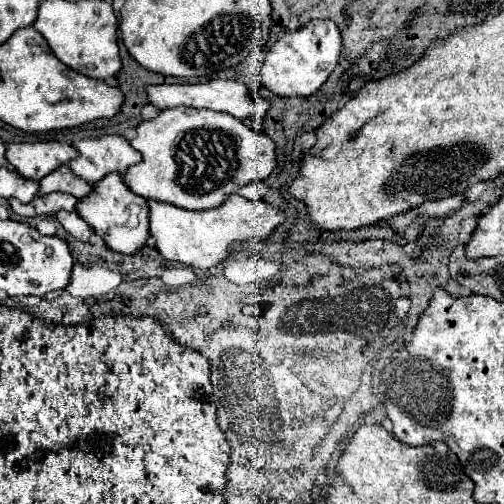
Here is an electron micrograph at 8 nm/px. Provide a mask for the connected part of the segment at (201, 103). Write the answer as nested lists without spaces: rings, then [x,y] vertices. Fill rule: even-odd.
[[[210,80],[204,84],[162,84],[162,86],[148,86],[150,104],[158,108],[176,108],[176,106],[190,106],[190,108],[208,108],[216,112],[228,112],[238,120],[256,120],[264,122],[266,112],[270,108],[270,102],[252,90],[248,90],[244,84],[236,80]]]

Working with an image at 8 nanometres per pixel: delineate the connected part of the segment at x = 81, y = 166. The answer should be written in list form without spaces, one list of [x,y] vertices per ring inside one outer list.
[[[122,136],[86,138],[74,142],[74,148],[80,150],[80,156],[70,162],[70,170],[88,184],[96,184],[110,172],[124,174],[132,164],[142,160],[142,154]]]

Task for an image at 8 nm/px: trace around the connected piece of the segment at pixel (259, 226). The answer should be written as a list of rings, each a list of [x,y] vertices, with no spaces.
[[[232,194],[222,206],[212,210],[184,210],[174,208],[172,204],[148,202],[150,204],[150,232],[156,238],[156,248],[166,260],[180,262],[190,268],[208,270],[226,260],[236,242],[254,242],[266,244],[272,232],[286,220],[286,214],[280,208],[270,206],[264,200],[248,200]]]

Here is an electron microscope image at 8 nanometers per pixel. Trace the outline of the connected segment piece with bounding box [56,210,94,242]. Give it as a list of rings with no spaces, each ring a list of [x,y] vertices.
[[[60,210],[56,214],[56,220],[68,230],[68,234],[72,234],[74,238],[78,238],[82,242],[88,242],[88,238],[94,234],[94,230],[88,224],[84,224],[84,220],[78,216],[76,210],[72,210],[72,212]]]

